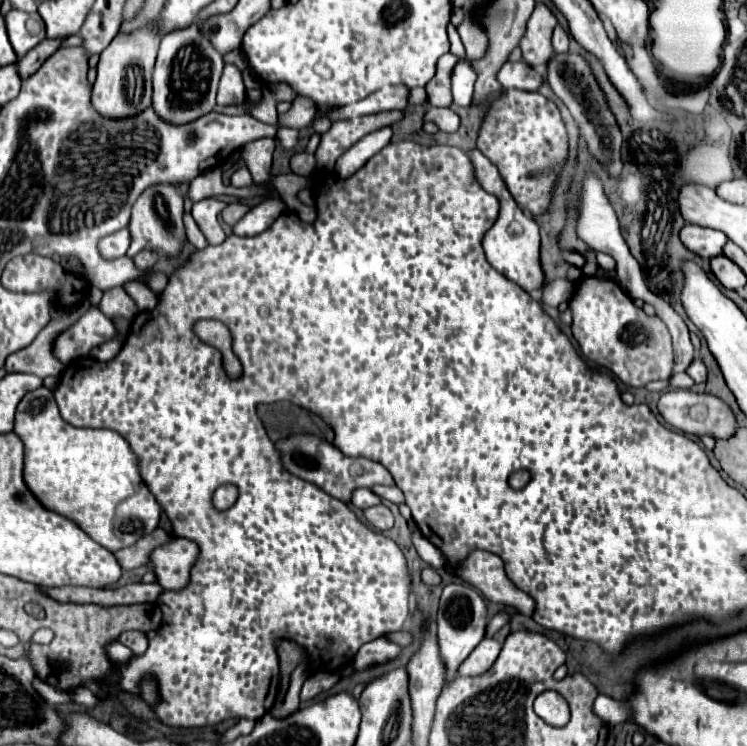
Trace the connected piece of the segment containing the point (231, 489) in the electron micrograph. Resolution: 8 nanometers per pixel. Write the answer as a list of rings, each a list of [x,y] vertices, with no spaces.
[[[222,485],[214,491],[214,497],[212,497],[212,503],[216,509],[224,511],[228,509],[234,501],[238,499],[238,493],[236,493],[236,487],[234,485]]]

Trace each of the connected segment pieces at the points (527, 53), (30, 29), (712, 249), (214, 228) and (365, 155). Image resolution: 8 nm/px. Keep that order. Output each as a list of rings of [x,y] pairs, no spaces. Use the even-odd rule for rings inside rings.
[[[536,5],[532,17],[526,23],[526,33],[520,39],[520,49],[522,49],[522,61],[530,67],[542,69],[550,55],[552,55],[552,45],[550,37],[556,27],[556,17],[546,9],[544,5]]]
[[[12,9],[6,15],[6,27],[18,59],[22,59],[30,49],[46,39],[46,27],[38,13],[22,13]]]
[[[684,225],[684,229],[680,233],[682,233],[680,235],[682,243],[690,251],[694,251],[700,257],[706,257],[706,259],[722,255],[724,245],[728,241],[728,237],[722,231],[706,229],[706,227],[700,227],[700,225]]]
[[[204,199],[202,203],[194,203],[194,221],[206,235],[210,245],[220,245],[226,235],[218,223],[220,213],[220,201],[218,199]]]
[[[380,129],[376,133],[366,135],[366,139],[358,141],[352,149],[346,151],[346,155],[342,155],[336,163],[336,175],[340,179],[346,179],[350,175],[354,175],[360,167],[364,167],[364,163],[376,155],[380,149],[384,149],[390,143],[392,137],[392,129]]]

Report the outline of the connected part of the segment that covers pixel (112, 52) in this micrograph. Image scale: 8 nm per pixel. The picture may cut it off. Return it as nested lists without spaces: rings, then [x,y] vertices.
[[[144,27],[138,29],[130,35],[116,35],[116,39],[106,47],[106,51],[100,53],[100,61],[98,61],[98,77],[96,83],[92,87],[92,107],[96,109],[96,113],[100,113],[106,119],[124,119],[128,115],[140,115],[142,111],[150,109],[152,101],[152,69],[154,69],[154,61],[156,61],[156,53],[158,53],[158,45],[160,45],[158,33],[152,33]]]

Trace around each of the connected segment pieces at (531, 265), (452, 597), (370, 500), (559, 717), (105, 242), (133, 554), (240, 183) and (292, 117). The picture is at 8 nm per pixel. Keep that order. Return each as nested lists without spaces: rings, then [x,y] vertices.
[[[474,151],[470,155],[472,163],[474,163],[474,173],[480,181],[480,185],[488,191],[492,191],[498,201],[500,201],[500,215],[496,219],[496,223],[486,231],[484,239],[482,239],[482,247],[486,253],[486,261],[504,277],[508,277],[510,281],[514,281],[516,285],[520,285],[524,291],[534,291],[542,287],[544,281],[544,273],[540,269],[540,233],[538,233],[538,225],[532,217],[524,215],[524,211],[516,205],[514,197],[510,195],[510,191],[506,189],[498,169],[480,153]]]
[[[450,583],[444,587],[440,597],[438,645],[448,667],[448,673],[446,673],[448,681],[456,675],[458,665],[470,655],[470,651],[484,639],[486,625],[488,625],[488,609],[482,595],[474,587],[466,587],[466,585],[468,583]]]
[[[356,489],[352,493],[352,504],[356,505],[358,509],[366,509],[366,507],[372,507],[372,505],[378,505],[381,503],[378,495],[374,495],[370,489]]]
[[[546,691],[541,693],[534,701],[535,713],[550,725],[562,727],[570,719],[570,709],[566,699],[562,699],[560,693],[556,691]]]
[[[122,229],[118,233],[112,233],[108,237],[104,237],[100,241],[100,253],[106,255],[106,259],[116,259],[116,257],[122,257],[126,255],[128,247],[130,247],[130,231],[128,229]]]
[[[158,527],[158,529],[156,529],[154,533],[150,533],[148,537],[142,537],[136,545],[126,547],[126,549],[120,549],[120,551],[116,553],[118,563],[122,565],[122,569],[136,569],[136,567],[148,565],[150,553],[152,553],[156,547],[166,545],[168,541],[172,541],[172,537],[170,537],[162,527]]]
[[[236,169],[234,175],[232,175],[232,185],[234,187],[250,187],[254,181],[250,177],[250,171],[248,169]]]
[[[296,97],[290,111],[280,115],[280,125],[292,127],[292,129],[302,129],[312,121],[314,113],[316,113],[316,107],[314,107],[314,103],[310,99]]]

